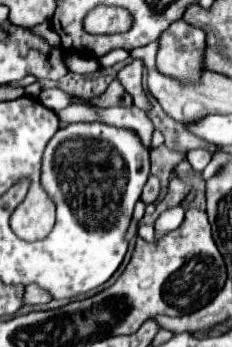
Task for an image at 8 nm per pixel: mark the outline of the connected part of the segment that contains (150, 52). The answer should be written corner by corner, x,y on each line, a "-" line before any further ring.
158,41
151,42
144,47
131,50
130,56
133,59
141,59
145,66
150,67
150,70
156,69
156,54
158,51
158,46

